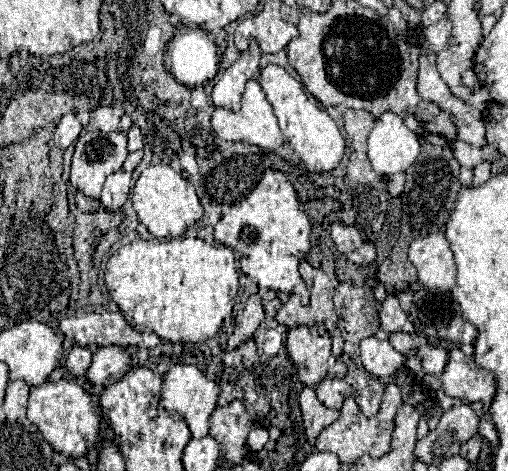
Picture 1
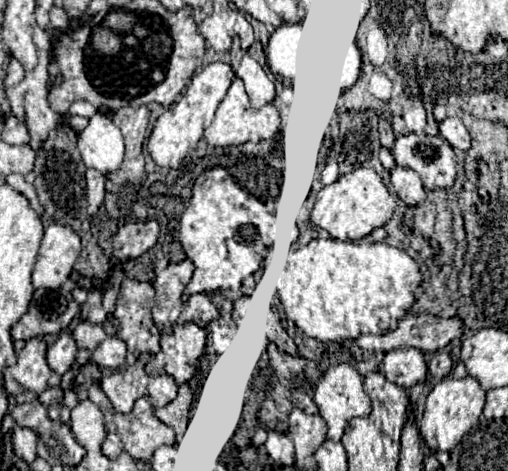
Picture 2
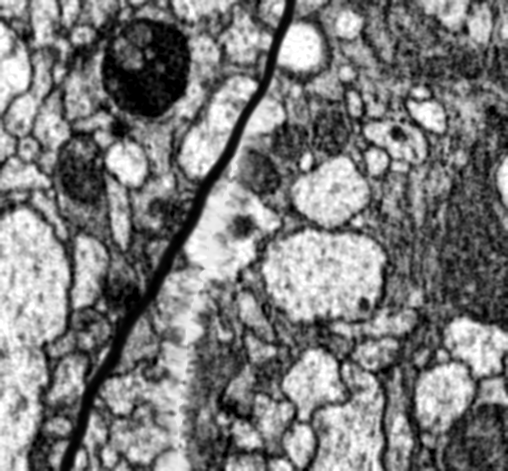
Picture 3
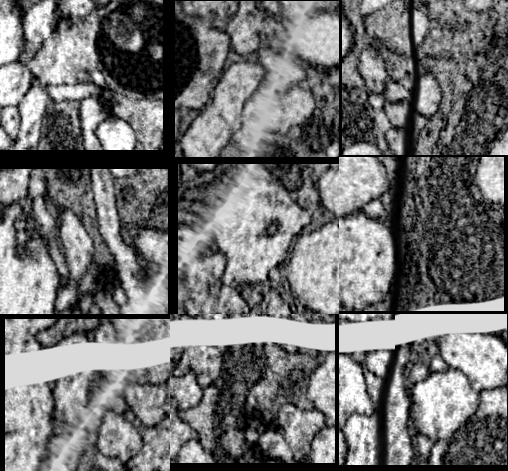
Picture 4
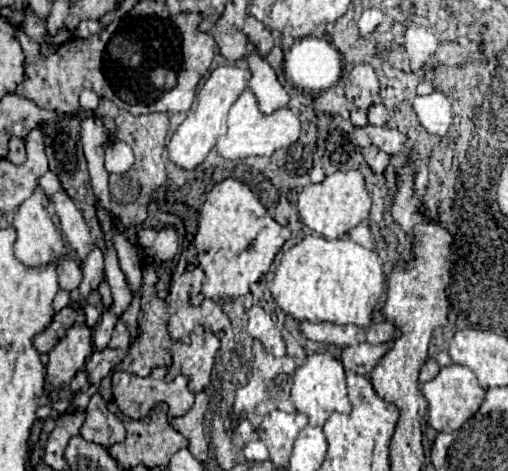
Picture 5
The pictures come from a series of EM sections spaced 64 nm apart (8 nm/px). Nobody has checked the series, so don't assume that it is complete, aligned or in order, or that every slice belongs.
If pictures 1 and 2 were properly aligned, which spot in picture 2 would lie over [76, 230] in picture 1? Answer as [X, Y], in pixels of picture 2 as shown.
[458, 237]

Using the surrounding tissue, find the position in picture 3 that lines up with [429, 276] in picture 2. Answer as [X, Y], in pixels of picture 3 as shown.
[401, 262]

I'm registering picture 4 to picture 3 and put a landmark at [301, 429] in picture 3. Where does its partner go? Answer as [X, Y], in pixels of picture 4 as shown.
[329, 438]

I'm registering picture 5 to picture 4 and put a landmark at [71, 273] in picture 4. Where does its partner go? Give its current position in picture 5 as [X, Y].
[73, 268]

